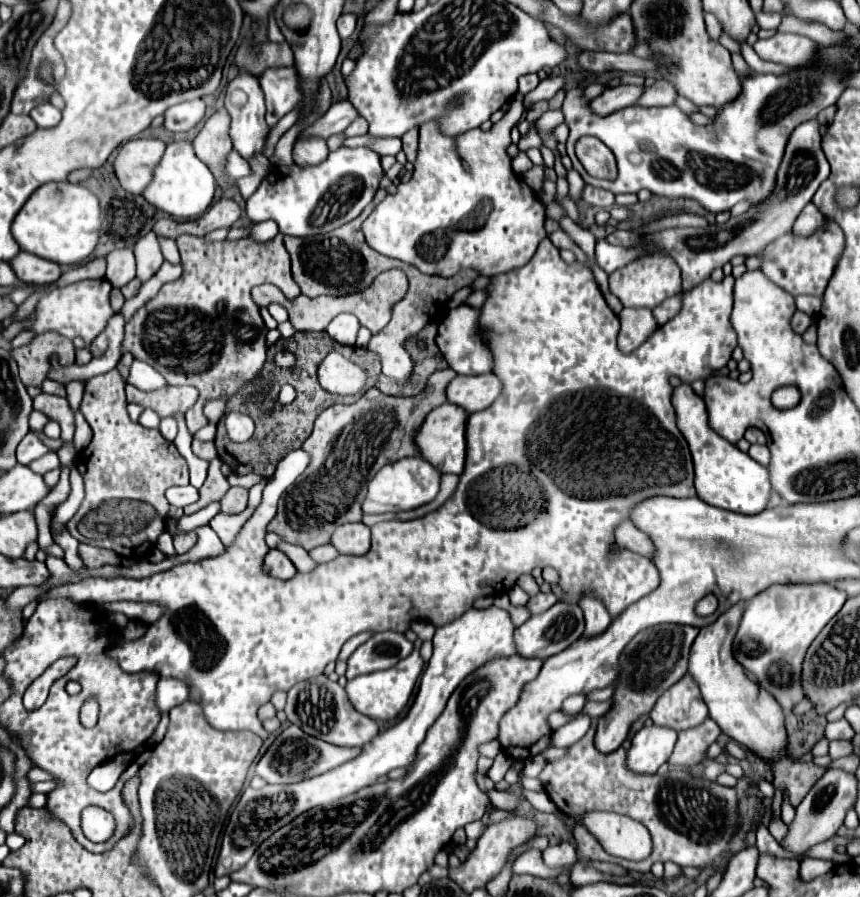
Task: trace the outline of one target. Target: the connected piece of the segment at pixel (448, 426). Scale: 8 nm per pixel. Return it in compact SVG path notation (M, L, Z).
M446 402L438 406L438 410L432 410L430 418L426 418L426 426L422 426L422 434L418 434L422 458L444 474L462 474L466 462L466 422L468 414L462 410L462 406Z

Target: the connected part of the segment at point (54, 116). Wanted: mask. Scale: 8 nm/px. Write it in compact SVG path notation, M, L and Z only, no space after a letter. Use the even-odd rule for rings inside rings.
M44 102L44 104L38 104L32 112L30 112L30 118L36 122L36 126L40 128L52 128L60 122L60 110L54 108L50 102Z

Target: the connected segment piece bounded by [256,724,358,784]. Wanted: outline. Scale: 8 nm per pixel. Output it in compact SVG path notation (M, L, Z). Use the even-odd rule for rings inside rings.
M290 724L266 750L266 754L260 758L256 764L256 774L264 778L268 784L290 784L290 782L300 782L304 778L318 776L322 772L328 772L342 762L348 762L350 758L358 756L358 748L340 748L334 744L326 744L318 738L312 738L304 734L298 726Z

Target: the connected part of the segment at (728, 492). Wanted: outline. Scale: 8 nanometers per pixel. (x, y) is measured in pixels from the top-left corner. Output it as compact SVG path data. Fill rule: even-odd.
M690 384L674 388L672 404L676 408L678 428L688 440L694 468L696 468L696 492L698 498L702 498L706 504L712 504L716 508L732 510L738 514L758 514L768 506L772 484L770 484L770 472L766 466L752 460L748 454L740 452L734 444L730 444L726 438L716 434L708 424L708 412L704 406L704 400L694 394Z

